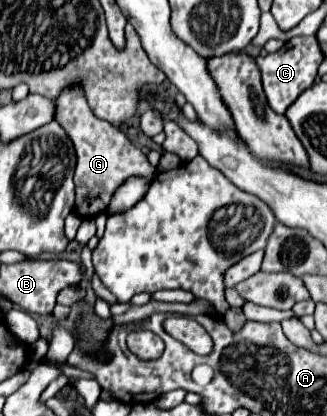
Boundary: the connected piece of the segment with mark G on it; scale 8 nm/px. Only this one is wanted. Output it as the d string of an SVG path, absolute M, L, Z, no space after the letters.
M72 83L64 87L64 91L56 97L54 105L56 105L54 119L66 129L66 135L72 139L72 145L76 149L78 163L76 163L74 183L76 183L76 213L78 215L92 217L100 211L106 211L116 187L120 187L132 175L138 175L144 179L156 177L158 169L150 165L148 157L140 149L136 149L120 129L92 115L84 99L84 89L80 83Z

